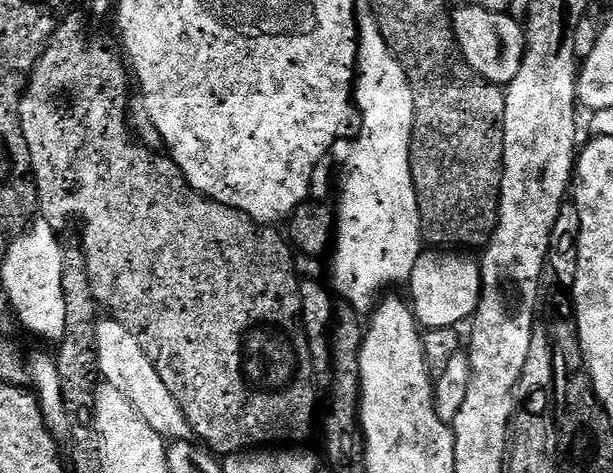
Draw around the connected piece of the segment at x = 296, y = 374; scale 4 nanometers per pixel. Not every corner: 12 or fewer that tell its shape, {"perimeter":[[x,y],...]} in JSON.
{"perimeter":[[81,16],[21,93],[42,217],[217,454],[319,420],[294,249],[131,128]]}

